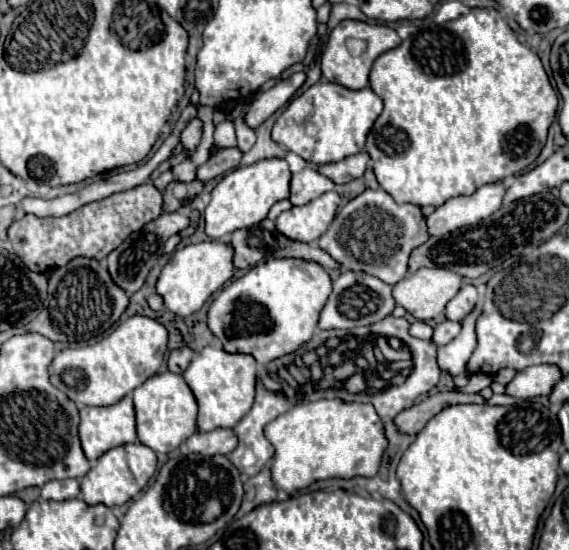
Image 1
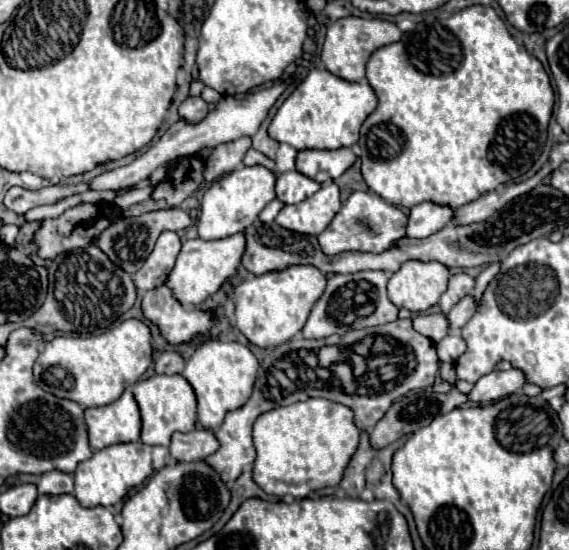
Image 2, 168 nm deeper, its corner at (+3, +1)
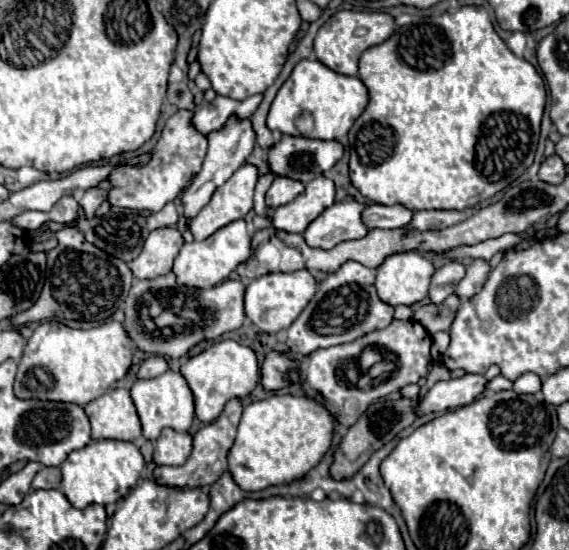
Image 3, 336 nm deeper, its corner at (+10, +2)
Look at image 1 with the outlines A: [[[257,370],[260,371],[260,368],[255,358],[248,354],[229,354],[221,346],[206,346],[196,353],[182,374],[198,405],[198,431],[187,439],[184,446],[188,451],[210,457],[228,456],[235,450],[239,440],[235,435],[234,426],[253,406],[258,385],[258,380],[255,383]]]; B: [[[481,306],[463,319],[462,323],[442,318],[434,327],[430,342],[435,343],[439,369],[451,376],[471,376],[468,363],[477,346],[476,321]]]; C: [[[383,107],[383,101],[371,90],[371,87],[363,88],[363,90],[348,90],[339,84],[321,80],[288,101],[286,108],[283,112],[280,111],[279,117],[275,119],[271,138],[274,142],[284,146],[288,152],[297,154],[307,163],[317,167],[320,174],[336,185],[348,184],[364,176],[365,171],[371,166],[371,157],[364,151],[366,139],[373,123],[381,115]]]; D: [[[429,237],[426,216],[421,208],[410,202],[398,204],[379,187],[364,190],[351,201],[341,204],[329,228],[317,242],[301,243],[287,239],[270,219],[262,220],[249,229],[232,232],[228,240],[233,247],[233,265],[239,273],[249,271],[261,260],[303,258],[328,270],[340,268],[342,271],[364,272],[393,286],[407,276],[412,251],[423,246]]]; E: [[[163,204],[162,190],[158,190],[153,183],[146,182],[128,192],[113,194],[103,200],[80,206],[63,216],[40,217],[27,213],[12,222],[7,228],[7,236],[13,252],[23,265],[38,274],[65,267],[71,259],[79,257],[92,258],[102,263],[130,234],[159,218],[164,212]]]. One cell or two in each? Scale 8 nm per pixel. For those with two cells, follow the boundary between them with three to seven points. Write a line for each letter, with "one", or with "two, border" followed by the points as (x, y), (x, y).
A: two, border (233, 429), (231, 427), (215, 427), (209, 431), (198, 431)
B: two, border (462, 323), (458, 333), (448, 342), (438, 347)
C: two, border (363, 151), (348, 155), (338, 161), (322, 163), (317, 167)
D: two, border (317, 242), (329, 254), (340, 267)
E: one

